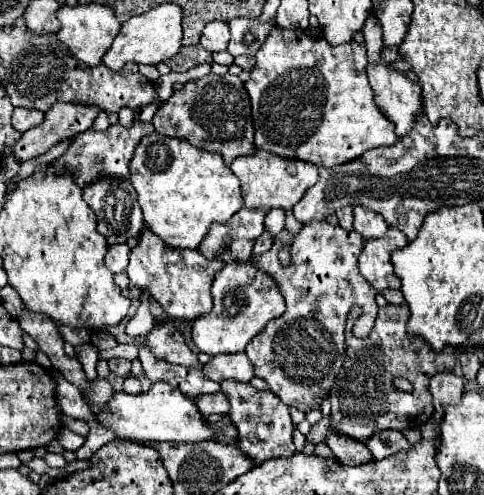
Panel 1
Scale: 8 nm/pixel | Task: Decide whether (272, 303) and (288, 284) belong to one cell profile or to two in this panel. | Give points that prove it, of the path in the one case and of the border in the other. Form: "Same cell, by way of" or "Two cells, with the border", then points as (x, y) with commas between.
Two cells, with the border (264, 330), (264, 327), (270, 321), (284, 314), (286, 304), (284, 296), (280, 293), (274, 279), (263, 272)

